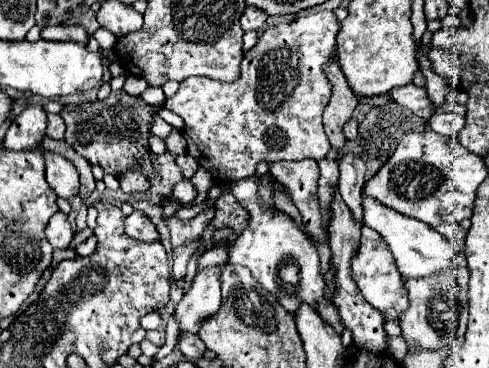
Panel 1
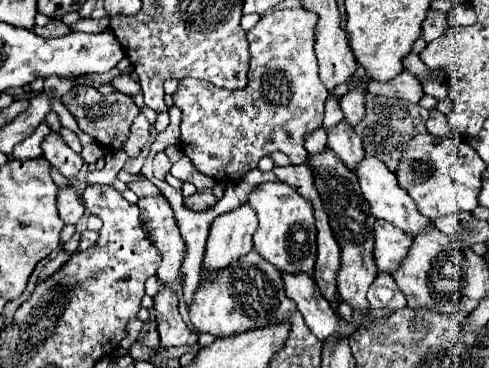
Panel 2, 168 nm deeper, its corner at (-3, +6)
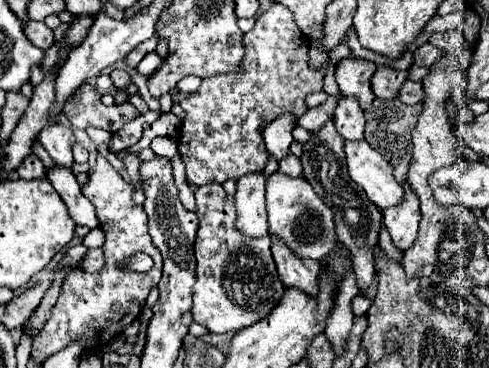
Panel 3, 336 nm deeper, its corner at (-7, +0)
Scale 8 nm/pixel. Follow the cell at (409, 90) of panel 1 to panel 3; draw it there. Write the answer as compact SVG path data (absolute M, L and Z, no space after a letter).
M379 67L371 77L371 89L379 99L395 99L399 97L399 87L405 83L407 71L399 71L393 67Z

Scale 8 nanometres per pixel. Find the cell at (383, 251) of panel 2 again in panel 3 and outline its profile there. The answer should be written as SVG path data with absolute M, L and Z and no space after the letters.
M403 183L403 187L405 187L403 203L383 211L383 225L387 227L393 245L401 251L407 251L417 239L417 225L421 215L419 215L419 201L415 193L407 183Z

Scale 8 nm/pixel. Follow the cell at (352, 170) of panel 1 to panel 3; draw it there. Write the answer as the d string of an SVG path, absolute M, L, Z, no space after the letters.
M343 97L335 109L335 127L339 135L345 141L361 141L363 139L363 127L365 127L365 117L363 111L353 97Z

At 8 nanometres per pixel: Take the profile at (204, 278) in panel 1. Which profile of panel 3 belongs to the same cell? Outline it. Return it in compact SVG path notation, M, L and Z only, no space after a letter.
M249 173L237 181L235 193L237 219L235 227L247 237L267 235L267 211L265 211L265 177L263 173Z

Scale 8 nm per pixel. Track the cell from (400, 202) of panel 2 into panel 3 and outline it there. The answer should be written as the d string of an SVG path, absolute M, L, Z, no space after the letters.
M347 141L345 153L349 177L381 211L403 203L403 185L395 181L391 165L367 141Z

